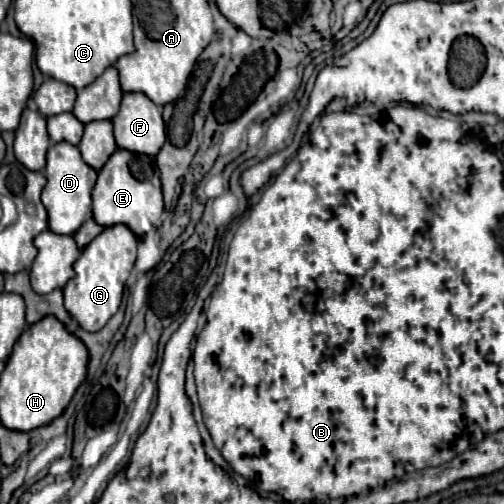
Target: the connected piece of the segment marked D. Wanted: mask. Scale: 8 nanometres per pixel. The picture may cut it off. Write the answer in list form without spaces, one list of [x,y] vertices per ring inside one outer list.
[[[60,141],[48,147],[48,163],[44,175],[48,183],[42,193],[42,203],[48,211],[48,229],[62,235],[74,235],[80,225],[92,215],[90,193],[96,183],[96,171],[82,159],[80,149],[76,145]]]

